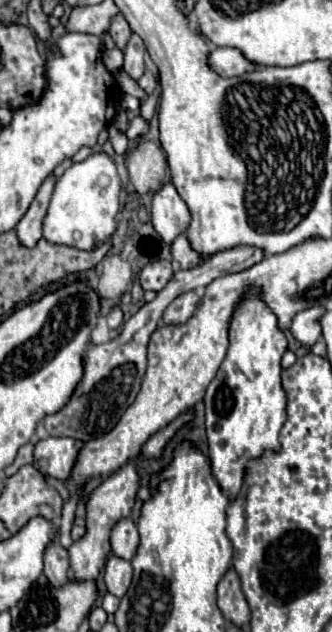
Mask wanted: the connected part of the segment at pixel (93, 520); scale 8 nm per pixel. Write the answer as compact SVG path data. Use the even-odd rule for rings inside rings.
M128 461L122 469L112 473L108 479L104 479L88 497L86 497L86 535L78 541L72 543L68 549L70 557L70 579L72 581L94 581L104 567L108 555L110 555L110 543L108 535L110 529L116 525L116 519L130 517L134 499L136 499L136 489L138 489L138 475L134 461Z

